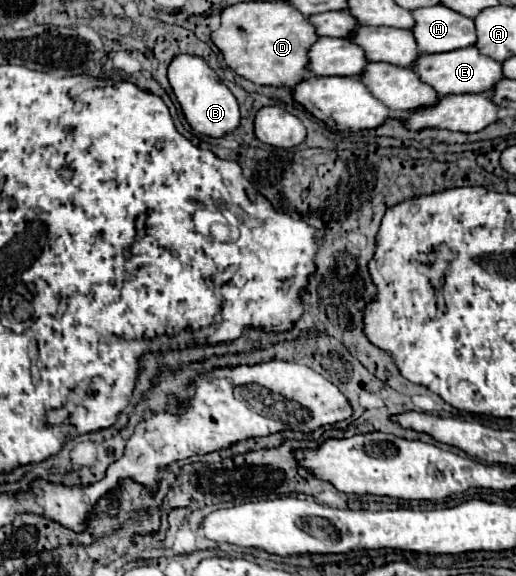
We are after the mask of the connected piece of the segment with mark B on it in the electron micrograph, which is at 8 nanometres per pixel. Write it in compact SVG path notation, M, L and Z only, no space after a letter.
M176 55L168 67L168 81L182 107L182 113L196 133L208 137L222 137L240 125L240 109L236 97L218 79L216 71L198 55Z

